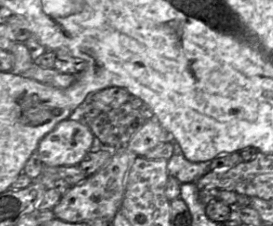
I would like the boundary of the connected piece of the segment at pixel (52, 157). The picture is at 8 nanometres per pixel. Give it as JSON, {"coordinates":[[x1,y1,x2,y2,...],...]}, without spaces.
{"coordinates":[[80,116,61,121,36,149,45,166,79,165,97,146,97,138]]}

